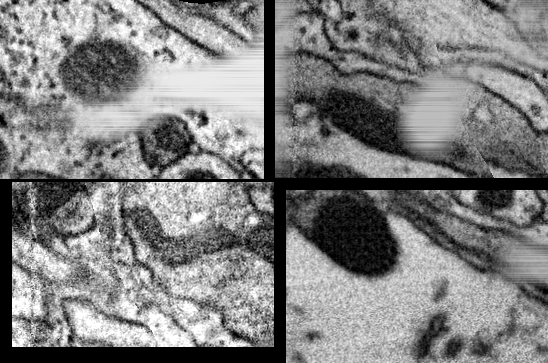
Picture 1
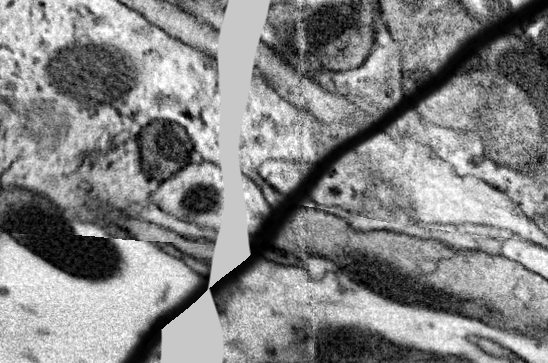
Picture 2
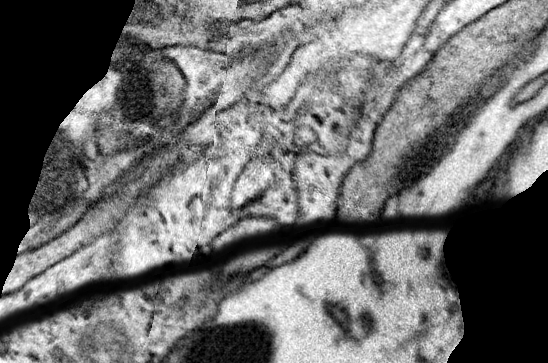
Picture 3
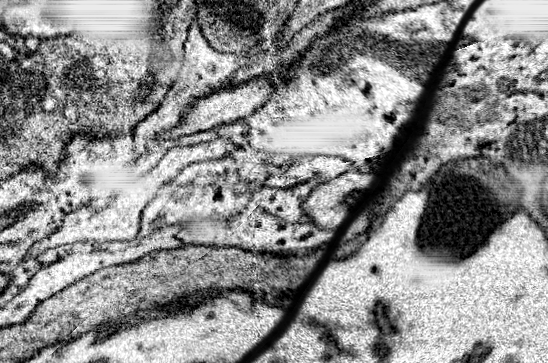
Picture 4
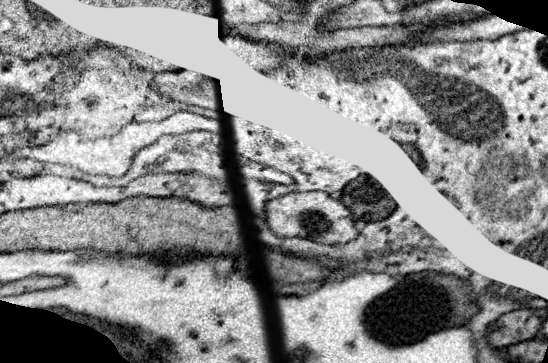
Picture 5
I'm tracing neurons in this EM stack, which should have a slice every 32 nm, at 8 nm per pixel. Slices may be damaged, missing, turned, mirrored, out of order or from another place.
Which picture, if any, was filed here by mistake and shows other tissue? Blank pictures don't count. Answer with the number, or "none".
none

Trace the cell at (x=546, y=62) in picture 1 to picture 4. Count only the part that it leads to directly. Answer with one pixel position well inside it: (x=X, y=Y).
(x=119, y=221)

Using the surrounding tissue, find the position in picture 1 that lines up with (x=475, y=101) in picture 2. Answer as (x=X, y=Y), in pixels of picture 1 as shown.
(x=222, y=273)

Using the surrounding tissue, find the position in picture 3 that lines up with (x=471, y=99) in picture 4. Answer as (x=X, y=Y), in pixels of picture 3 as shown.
(x=94, y=345)

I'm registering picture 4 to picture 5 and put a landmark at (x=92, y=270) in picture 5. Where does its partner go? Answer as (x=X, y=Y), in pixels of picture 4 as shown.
(x=120, y=339)

